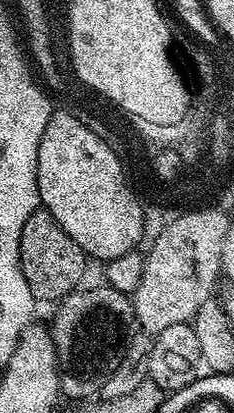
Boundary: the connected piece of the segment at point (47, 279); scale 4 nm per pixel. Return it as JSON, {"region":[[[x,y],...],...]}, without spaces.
{"region":[[[38,207],[23,225],[23,234],[19,238],[19,262],[27,286],[31,286],[34,301],[53,300],[60,302],[71,292],[82,287],[85,276],[85,251],[71,239],[71,234],[55,222],[55,218],[46,210]]]}

